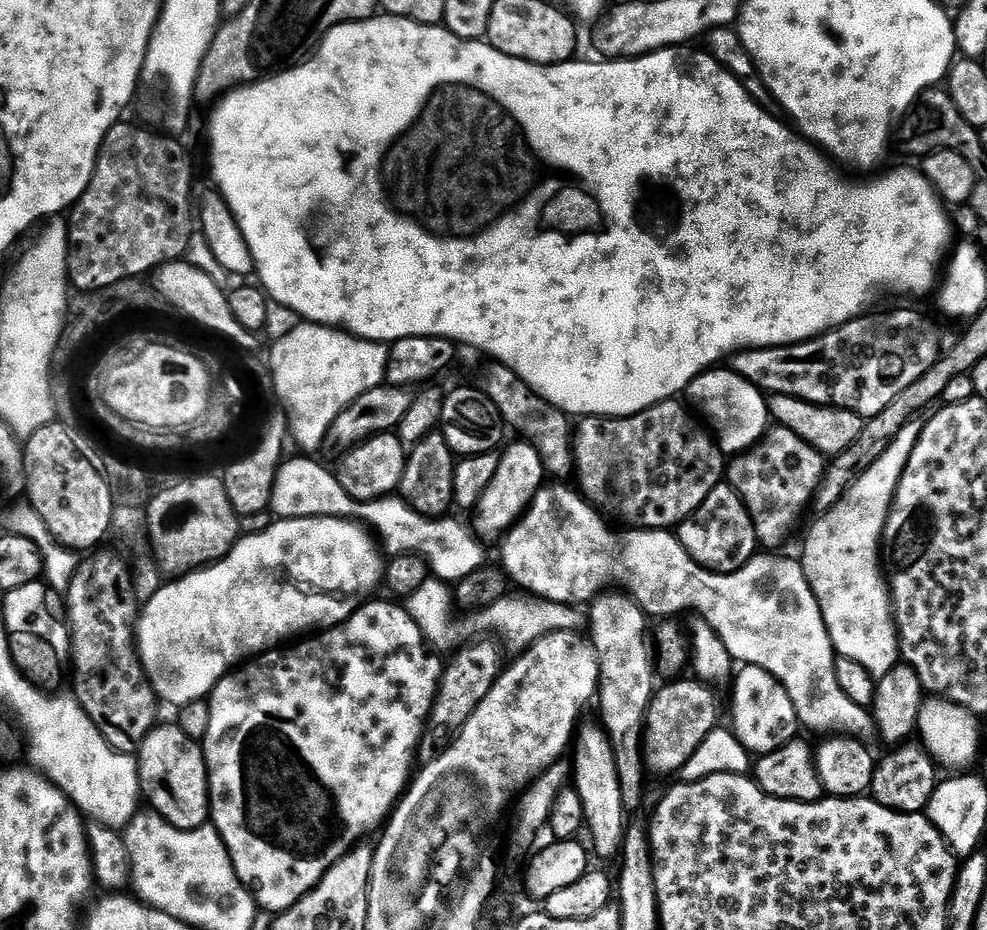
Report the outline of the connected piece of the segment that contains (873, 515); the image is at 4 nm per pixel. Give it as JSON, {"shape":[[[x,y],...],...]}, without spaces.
{"shape":[[[919,423],[904,424],[868,468],[850,477],[839,492],[823,501],[824,509],[813,518],[804,536],[797,538],[796,549],[790,552],[792,565],[811,600],[825,649],[866,666],[873,678],[886,675],[901,659],[890,584],[880,573],[880,548],[896,487],[920,430]]]}

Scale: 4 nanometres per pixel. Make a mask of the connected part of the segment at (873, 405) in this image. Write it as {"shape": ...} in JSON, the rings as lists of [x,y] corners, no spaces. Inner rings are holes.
{"shape":[[[900,308],[897,312],[872,315],[876,314],[865,314],[856,320],[848,320],[847,323],[837,323],[836,337],[833,340],[820,340],[817,344],[807,344],[807,339],[797,338],[778,344],[756,344],[729,349],[723,353],[723,367],[743,378],[756,390],[785,392],[799,400],[819,402],[821,405],[850,411],[858,418],[874,417],[889,407],[898,394],[914,386],[914,382],[918,382],[918,378],[922,378],[926,370],[936,364],[942,355],[942,347],[940,348],[940,336],[936,333],[935,326],[920,312]]]}

